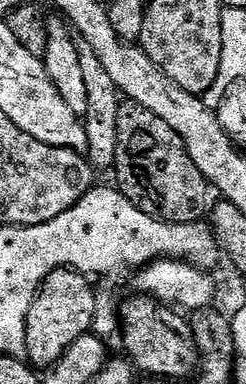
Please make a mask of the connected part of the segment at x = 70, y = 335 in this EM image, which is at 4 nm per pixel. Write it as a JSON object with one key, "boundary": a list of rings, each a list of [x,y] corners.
{"boundary":[[[64,267],[52,272],[41,285],[31,302],[25,324],[26,358],[33,367],[53,366],[70,344],[91,331],[96,319],[98,296],[89,282],[91,281],[85,275]]]}

